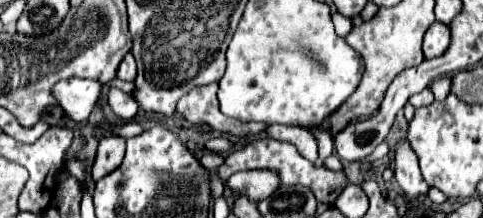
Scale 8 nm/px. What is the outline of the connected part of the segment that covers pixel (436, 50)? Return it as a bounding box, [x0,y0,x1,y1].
[423,22,451,58]

